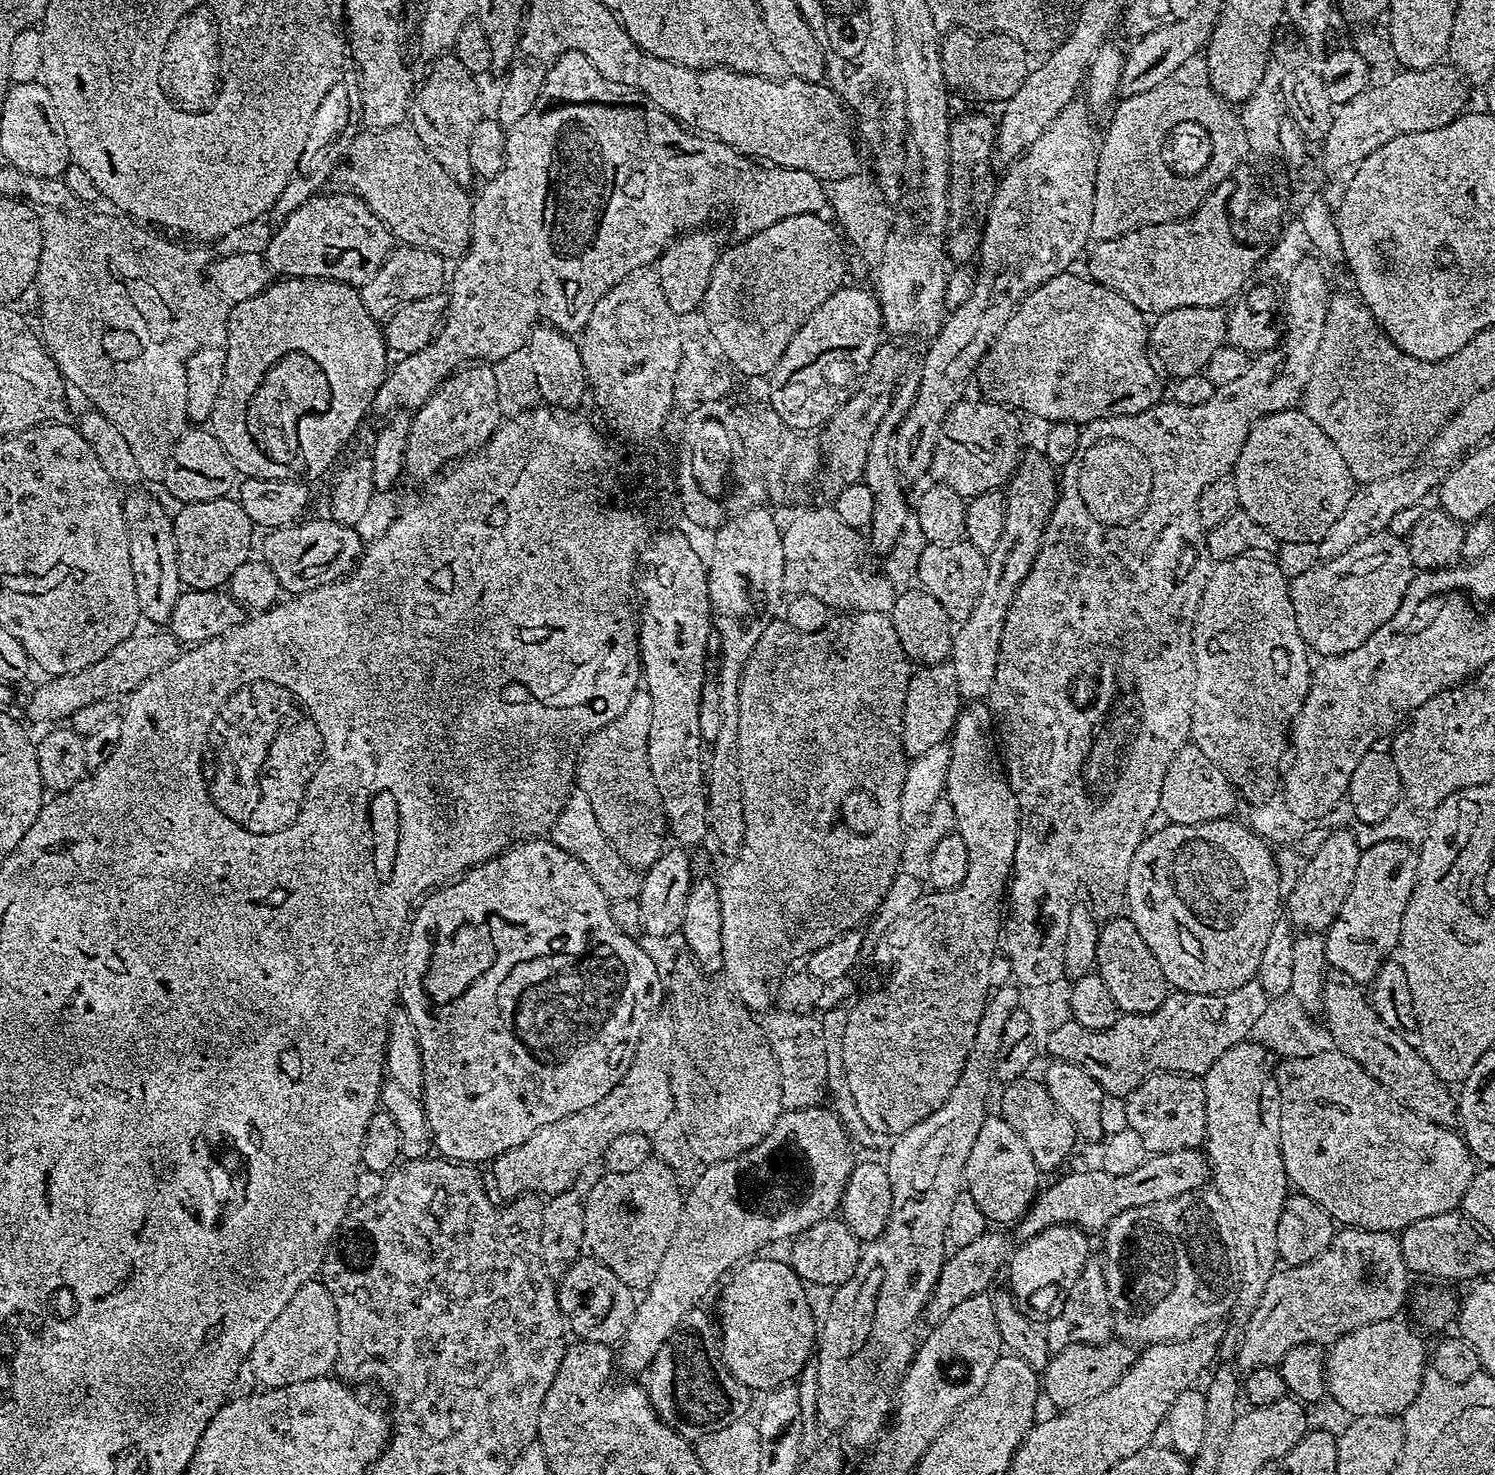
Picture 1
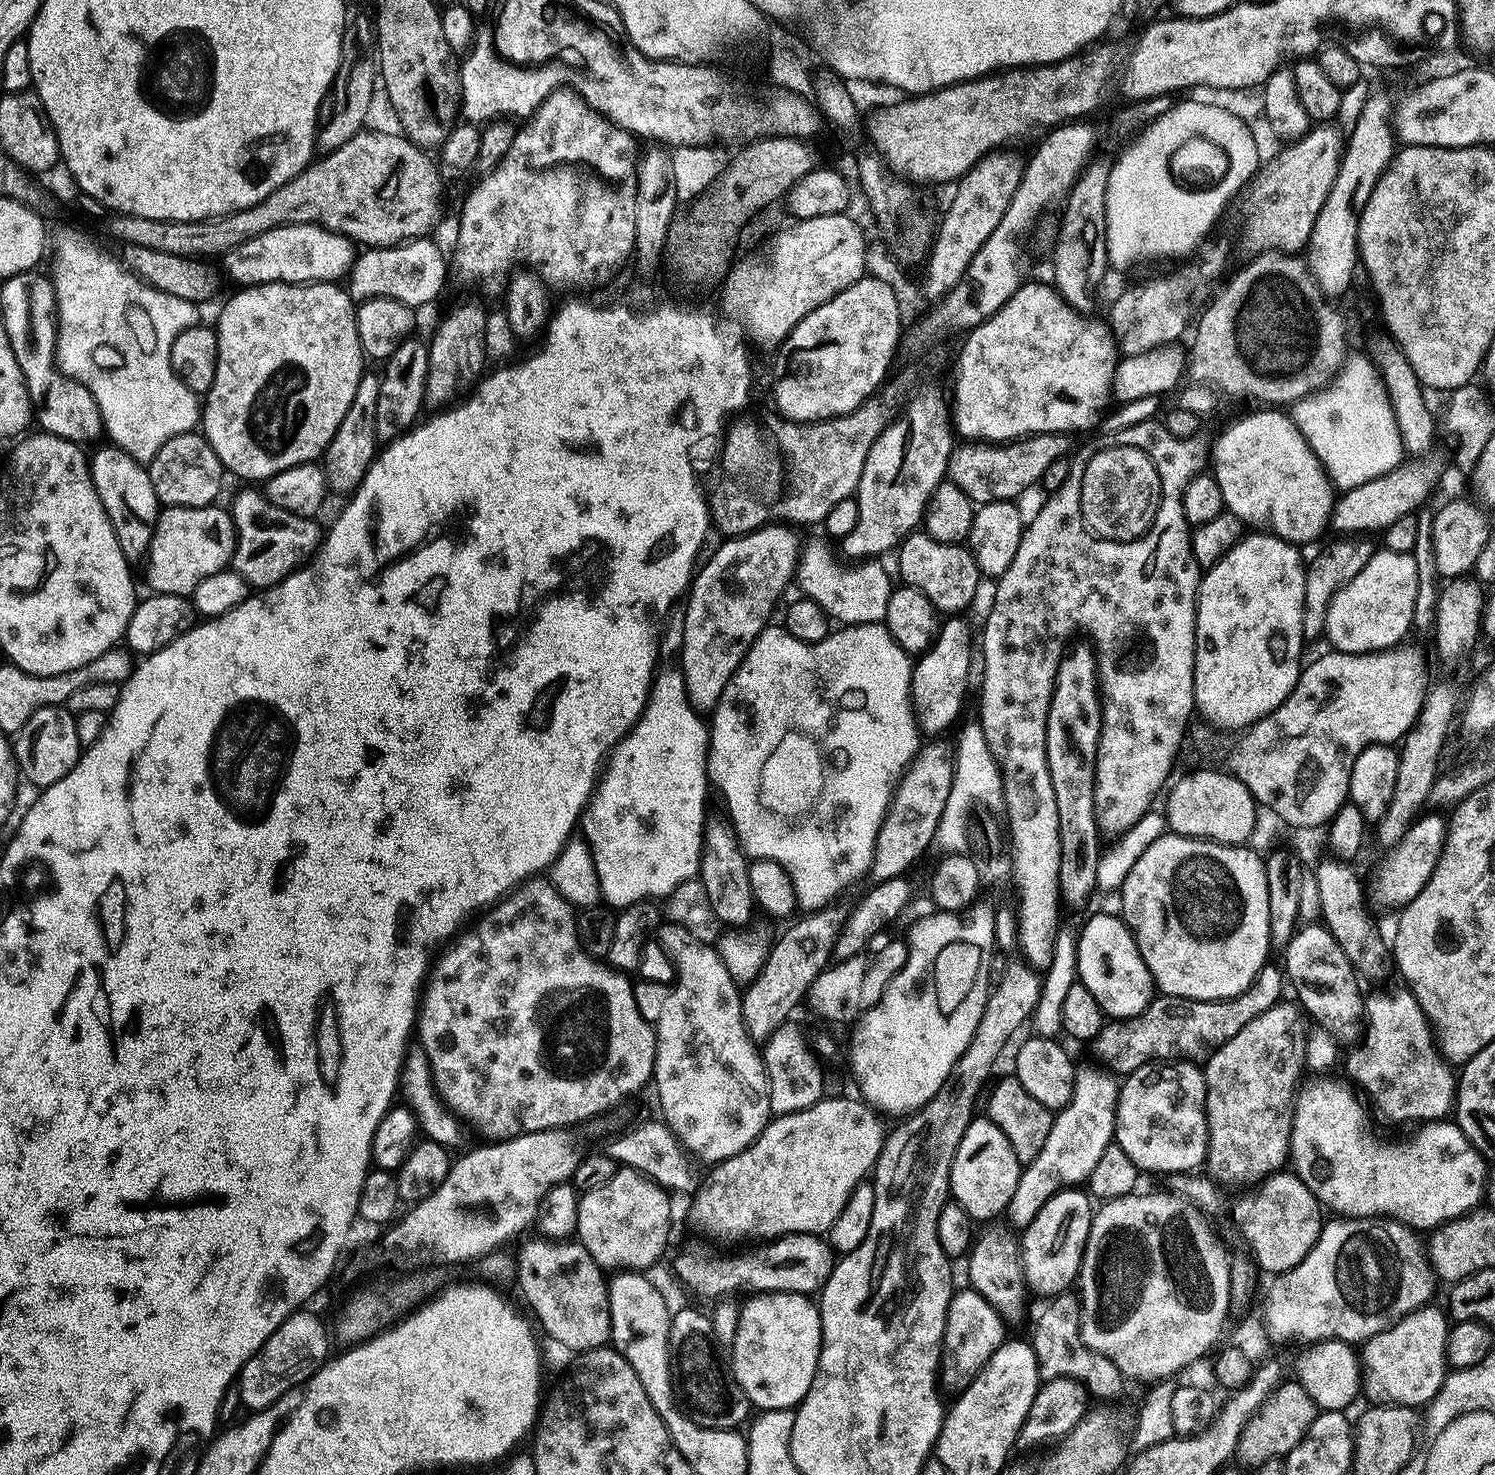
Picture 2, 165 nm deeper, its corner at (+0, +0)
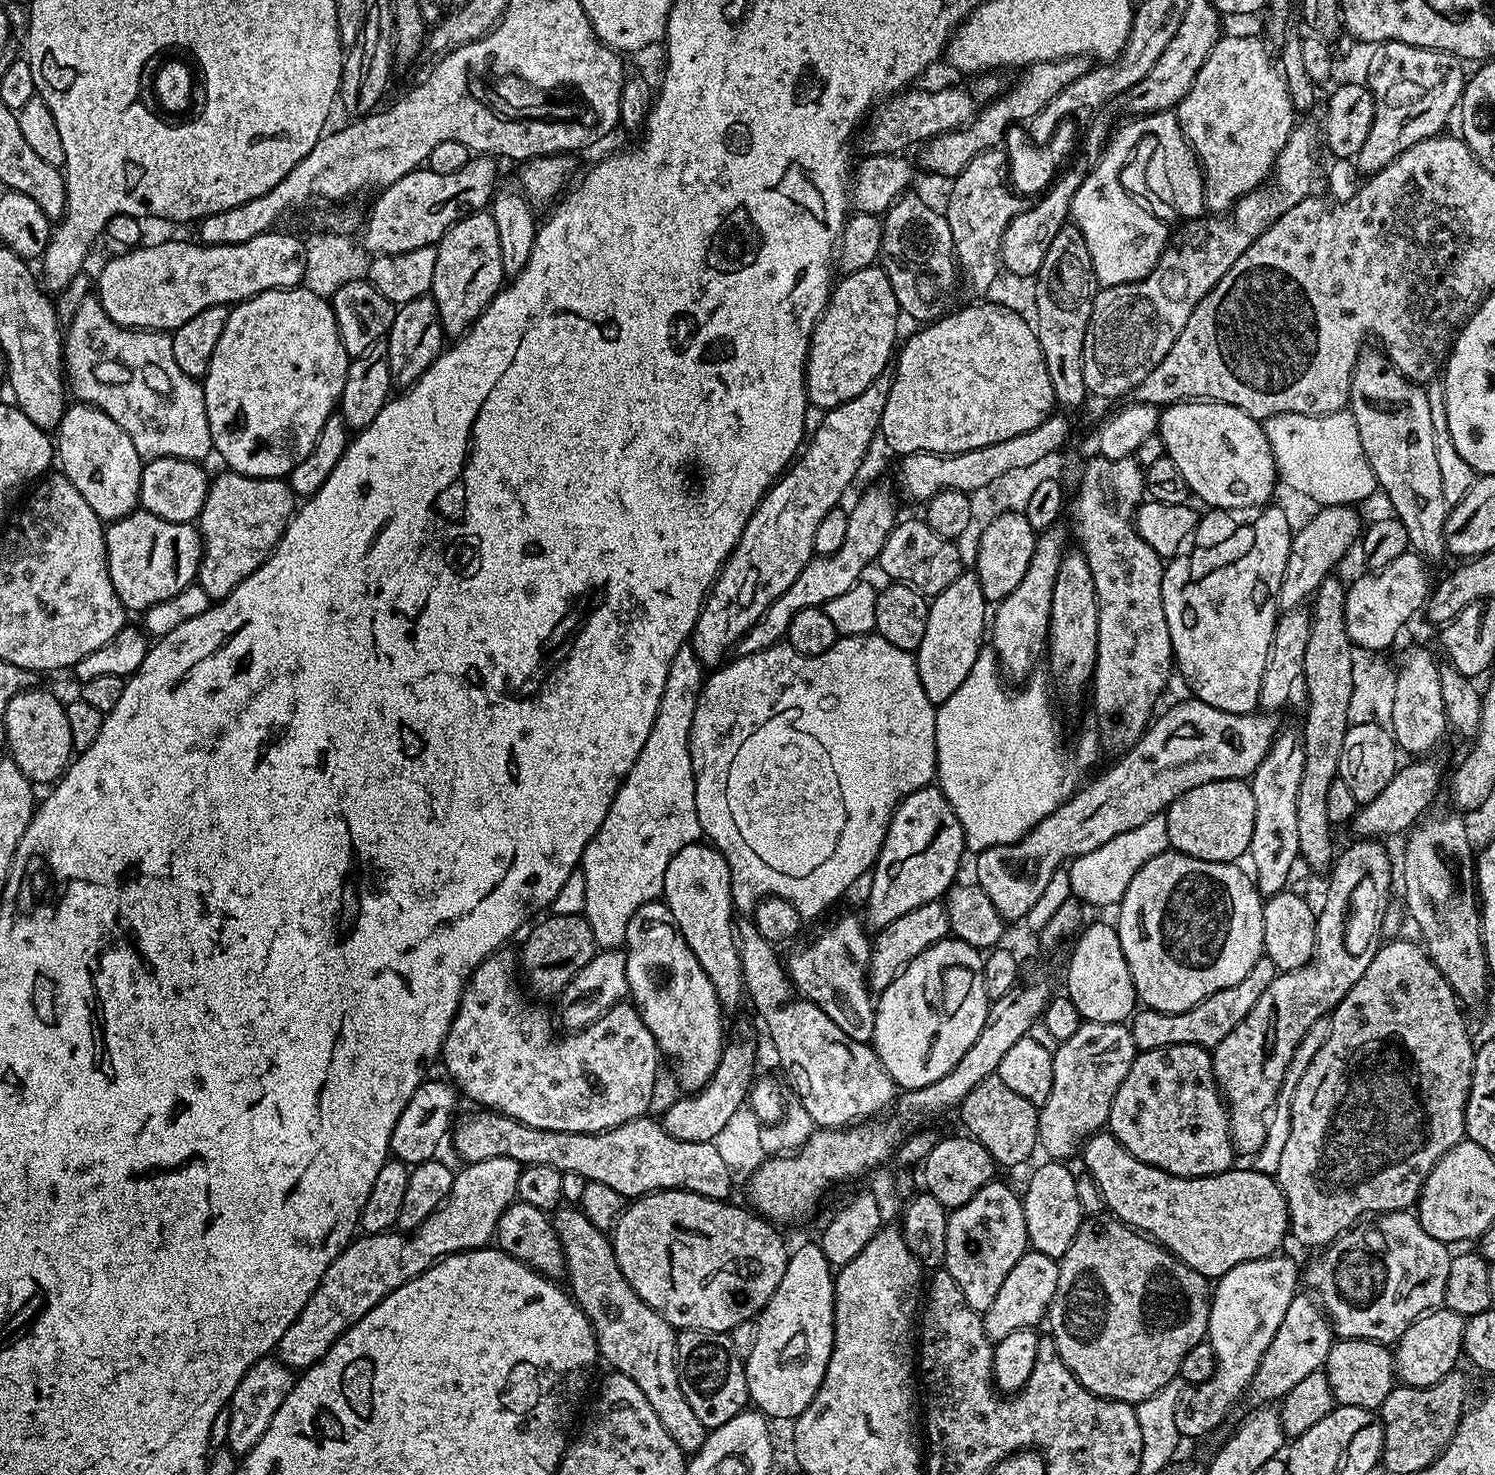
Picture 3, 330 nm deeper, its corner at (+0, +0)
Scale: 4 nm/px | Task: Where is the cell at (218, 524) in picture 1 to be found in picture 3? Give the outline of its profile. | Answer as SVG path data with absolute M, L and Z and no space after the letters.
M135 510L120 520L113 520L107 525L104 533L106 542L106 558L110 570L110 582L114 582L114 590L129 613L143 614L147 608L158 602L166 602L166 598L174 598L186 585L197 579L202 555L200 533L192 524L166 522L166 518L158 518L143 510Z

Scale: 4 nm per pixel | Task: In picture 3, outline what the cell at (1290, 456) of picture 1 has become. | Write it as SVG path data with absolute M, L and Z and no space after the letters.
M1186 400L1179 404L1169 404L1160 413L1158 431L1164 443L1165 453L1172 459L1174 466L1182 470L1182 478L1186 478L1189 493L1195 499L1197 496L1198 499L1205 500L1209 509L1256 510L1271 501L1268 499L1271 498L1272 491L1278 488L1274 454L1270 450L1263 423L1243 412L1241 408L1218 404L1214 400Z

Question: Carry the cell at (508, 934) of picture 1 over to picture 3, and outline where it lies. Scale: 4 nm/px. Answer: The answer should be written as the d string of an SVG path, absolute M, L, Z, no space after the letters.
M508 950L492 953L473 970L472 977L468 979L468 985L464 987L464 993L460 995L460 1005L456 1011L456 1017L452 1019L452 1025L446 1034L442 1049L442 1061L444 1060L445 1070L449 1072L447 1075L450 1077L451 1083L463 1095L465 1092L476 1103L473 1105L479 1106L484 1110L500 1112L504 1116L514 1118L526 1126L534 1126L542 1130L605 1132L607 1128L617 1128L631 1120L641 1119L647 1113L644 1111L651 1106L652 1095L656 1092L656 1056L658 1057L658 1049L654 1042L654 1034L650 1034L644 1017L640 1015L639 1011L631 1003L621 1002L614 1005L606 1014L602 1014L602 1018L598 1018L590 1026L581 1028L579 1032L564 1034L561 1040L552 1040L551 1018L538 1005L528 1005L524 1001L525 993L522 991L522 988L522 993L520 993L520 988L516 985L516 976L518 980L518 960L513 953L511 956Z

